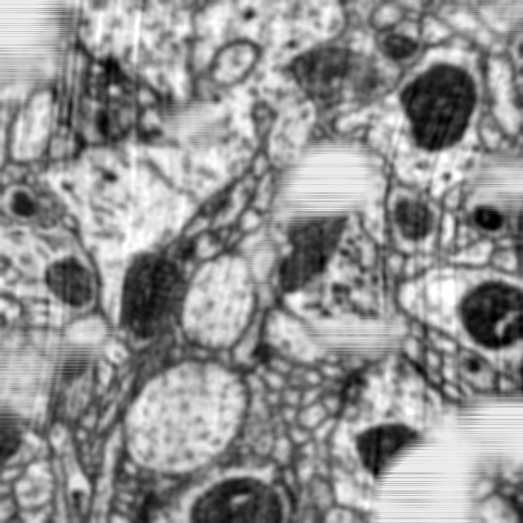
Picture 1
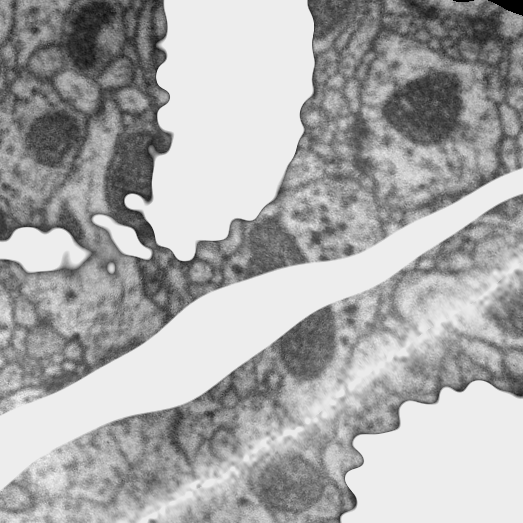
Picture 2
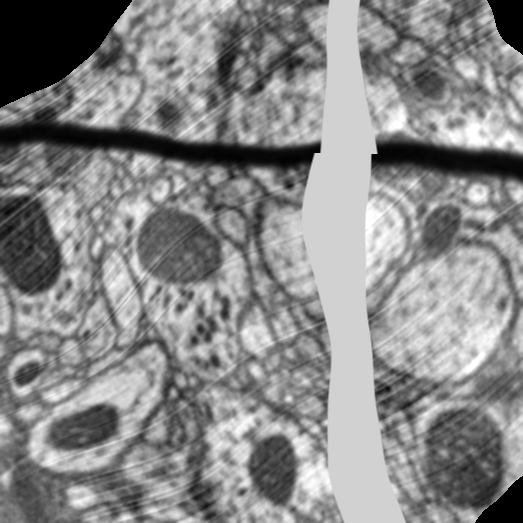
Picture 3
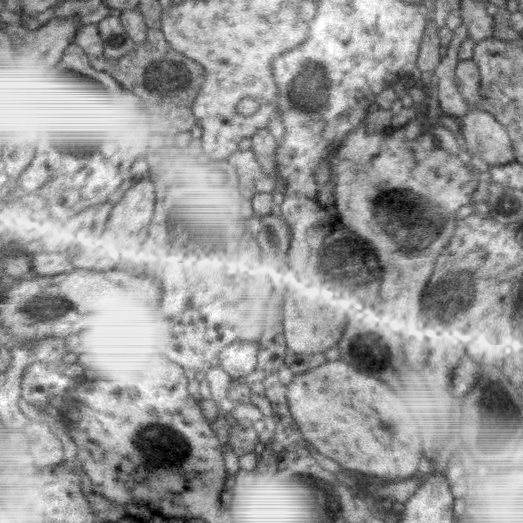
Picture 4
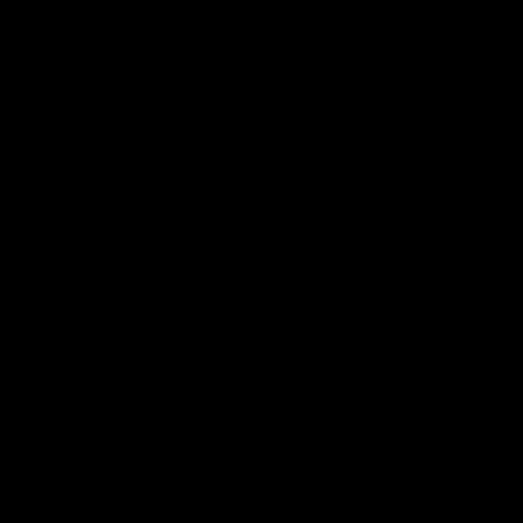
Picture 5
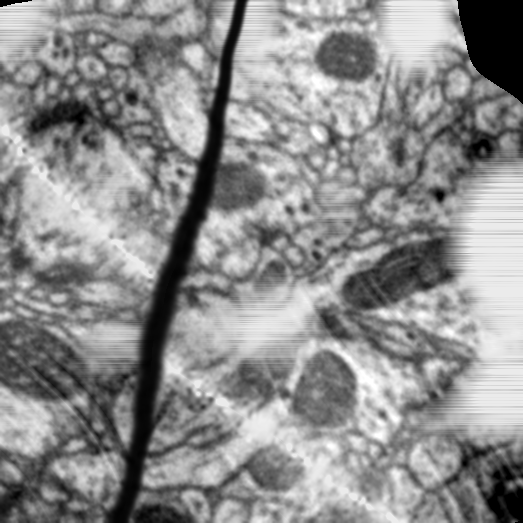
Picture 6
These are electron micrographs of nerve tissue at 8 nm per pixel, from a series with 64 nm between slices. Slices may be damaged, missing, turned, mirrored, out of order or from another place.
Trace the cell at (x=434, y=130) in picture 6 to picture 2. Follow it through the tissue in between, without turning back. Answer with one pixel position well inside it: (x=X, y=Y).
(x=294, y=485)

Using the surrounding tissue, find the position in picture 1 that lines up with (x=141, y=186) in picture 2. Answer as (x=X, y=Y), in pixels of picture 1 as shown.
(x=158, y=286)

